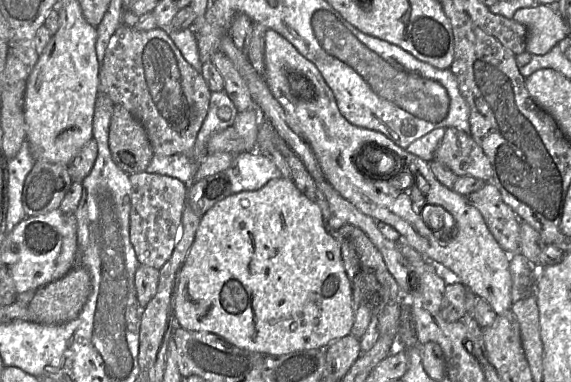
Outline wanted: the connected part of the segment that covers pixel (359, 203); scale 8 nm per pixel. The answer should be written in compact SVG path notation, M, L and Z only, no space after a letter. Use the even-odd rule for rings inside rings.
M267 29L264 34L264 64L263 78L267 87L301 130L325 179L334 189L364 214L392 226L400 234L399 243L406 243L438 265L451 280L460 281L477 298L486 300L496 315L502 315L510 310L513 303L509 257L489 231L481 213L470 206L464 196L442 185L432 173L429 162L407 152L381 132L349 123L339 111L333 92L317 67L303 57L283 36L271 29ZM427 205L440 206L452 215L455 231L447 237L441 237L436 230L440 231L442 228L430 228L422 217L423 209Z

